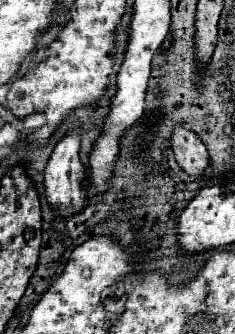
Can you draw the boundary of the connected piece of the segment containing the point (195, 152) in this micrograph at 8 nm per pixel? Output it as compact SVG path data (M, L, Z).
M176 127L174 135L172 135L172 149L174 149L178 165L192 179L200 179L206 173L206 169L210 165L210 157L208 157L204 143L198 139L196 133L192 133L184 127Z

